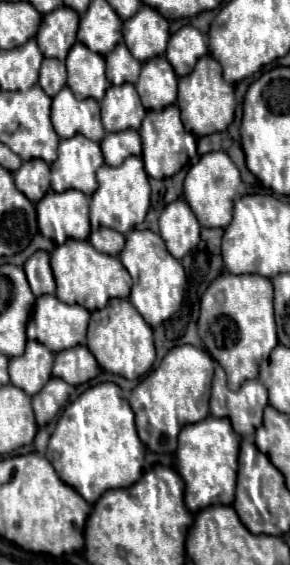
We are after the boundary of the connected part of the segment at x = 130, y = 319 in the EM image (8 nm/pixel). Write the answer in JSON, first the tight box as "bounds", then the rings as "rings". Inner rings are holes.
{"bounds":[88,300,156,380],"rings":[[[110,300],[106,308],[92,312],[92,320],[88,326],[88,348],[96,356],[98,364],[112,374],[134,380],[146,374],[156,358],[152,328],[138,316],[138,310],[130,304],[130,300]]]}

